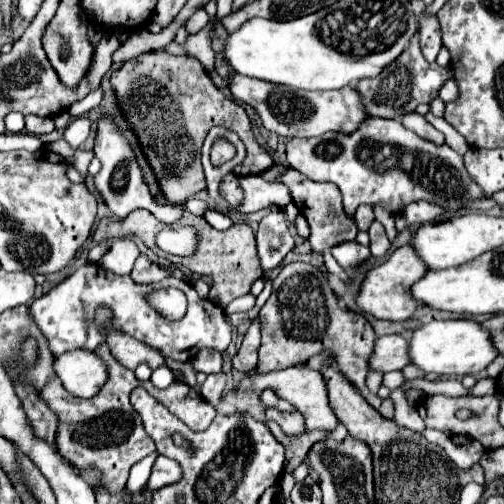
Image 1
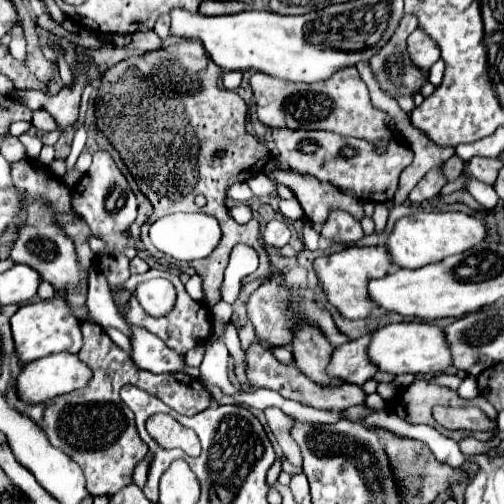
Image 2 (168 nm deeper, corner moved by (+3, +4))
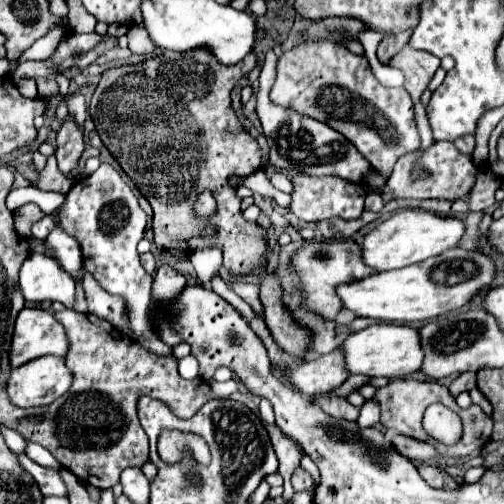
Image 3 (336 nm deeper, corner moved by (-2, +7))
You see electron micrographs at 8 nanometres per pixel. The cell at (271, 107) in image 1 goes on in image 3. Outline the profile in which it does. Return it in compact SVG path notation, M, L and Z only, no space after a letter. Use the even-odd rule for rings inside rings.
M317 41L301 43L285 51L277 61L277 79L269 97L275 105L295 109L343 133L379 173L389 175L403 153L419 149L419 133L409 93L403 87L383 87L375 79L369 61L353 55L345 45Z

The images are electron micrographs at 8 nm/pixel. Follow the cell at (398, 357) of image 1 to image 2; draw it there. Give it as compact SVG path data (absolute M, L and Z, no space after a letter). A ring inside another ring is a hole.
M370 336L350 340L334 348L332 358L326 366L328 376L348 384L358 384L358 386L370 380L376 372L374 372L374 364L366 360L366 340L370 340Z

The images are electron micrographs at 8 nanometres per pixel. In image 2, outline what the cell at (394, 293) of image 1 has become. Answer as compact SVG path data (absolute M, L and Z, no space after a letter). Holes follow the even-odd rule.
M366 246L366 248L344 248L340 252L334 252L330 256L322 256L314 260L314 270L318 276L318 282L324 290L326 300L338 308L340 316L356 320L356 318L366 318L370 310L374 310L374 304L366 300L366 284L372 278L380 278L386 274L390 268L390 260L386 260L386 248L382 246Z

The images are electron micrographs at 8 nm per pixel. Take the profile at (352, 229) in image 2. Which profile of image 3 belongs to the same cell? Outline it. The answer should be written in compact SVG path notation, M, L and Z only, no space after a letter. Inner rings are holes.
M295 175L293 179L293 203L291 211L301 219L301 221L321 221L321 219L331 219L331 217L341 217L341 219L359 219L363 213L363 199L365 199L365 189L359 185L353 185L341 177L311 177L311 175Z

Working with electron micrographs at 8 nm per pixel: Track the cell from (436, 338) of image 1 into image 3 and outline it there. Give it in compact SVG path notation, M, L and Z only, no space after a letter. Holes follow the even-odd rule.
M375 323L363 331L351 333L347 341L341 345L341 349L345 351L347 371L353 375L361 373L369 377L399 379L419 371L423 365L423 347L419 345L419 329L409 325Z

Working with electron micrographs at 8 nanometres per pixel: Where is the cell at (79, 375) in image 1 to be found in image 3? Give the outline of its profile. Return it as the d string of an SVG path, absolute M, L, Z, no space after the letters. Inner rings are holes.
M39 357L37 361L29 361L23 367L11 371L7 391L13 405L19 407L43 407L53 403L57 397L67 393L71 387L71 369L65 365L65 357Z

